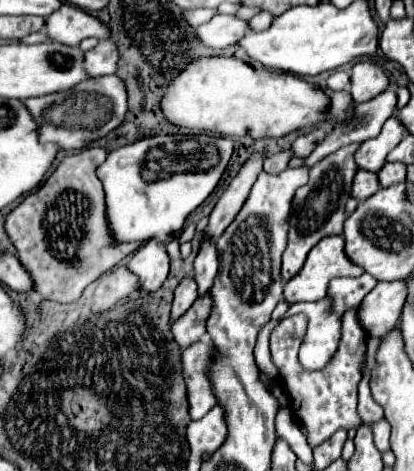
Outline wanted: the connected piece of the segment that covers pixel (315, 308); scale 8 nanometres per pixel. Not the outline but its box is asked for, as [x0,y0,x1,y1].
[286,299,340,371]

